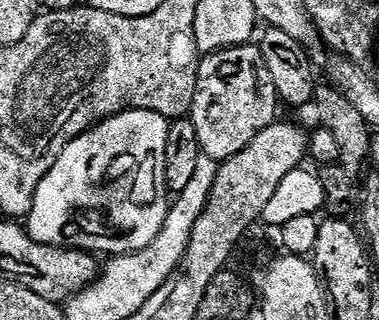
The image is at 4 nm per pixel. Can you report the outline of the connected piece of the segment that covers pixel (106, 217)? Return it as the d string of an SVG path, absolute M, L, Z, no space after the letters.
M127 110L121 114L116 114L112 118L107 118L104 122L98 123L97 126L92 127L85 134L74 139L62 152L62 156L58 156L54 168L50 168L50 172L46 172L42 184L38 184L38 192L32 201L32 211L30 211L26 219L26 229L29 236L35 242L41 242L47 246L67 246L74 250L87 250L97 256L133 254L142 248L146 248L146 244L150 244L162 232L170 205L170 191L167 178L168 164L166 162L169 125L169 119L164 118L158 112Z

